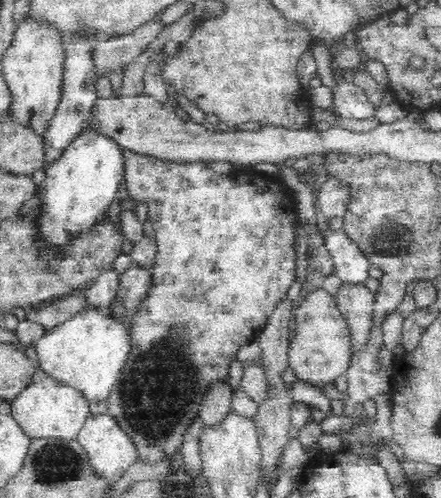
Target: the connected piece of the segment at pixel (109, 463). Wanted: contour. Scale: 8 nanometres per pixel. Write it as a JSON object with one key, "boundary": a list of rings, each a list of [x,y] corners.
{"boundary":[[[110,411],[104,412],[104,414],[90,413],[88,420],[84,422],[78,434],[77,440],[89,451],[93,468],[96,468],[99,474],[110,479],[118,480],[126,472],[126,468],[140,458],[139,446]]]}

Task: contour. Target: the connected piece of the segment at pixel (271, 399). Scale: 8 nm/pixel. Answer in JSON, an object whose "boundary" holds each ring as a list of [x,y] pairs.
{"boundary":[[[284,300],[282,304],[278,304],[278,308],[273,312],[268,319],[266,326],[255,336],[255,340],[259,342],[262,349],[259,363],[264,373],[264,390],[263,399],[258,403],[258,410],[255,416],[256,425],[259,426],[259,436],[261,453],[263,454],[264,470],[272,470],[276,464],[276,458],[280,456],[282,446],[291,438],[289,431],[291,428],[292,406],[294,406],[294,391],[292,391],[293,383],[288,383],[284,380],[289,370],[288,352],[288,319],[290,314],[295,310],[288,300]]]}

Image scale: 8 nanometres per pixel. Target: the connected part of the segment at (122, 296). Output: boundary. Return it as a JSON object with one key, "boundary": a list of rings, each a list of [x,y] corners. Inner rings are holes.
{"boundary":[[[132,261],[130,266],[121,272],[120,288],[116,299],[126,310],[123,312],[131,318],[137,302],[148,292],[151,285],[151,268],[140,265],[138,261]]]}

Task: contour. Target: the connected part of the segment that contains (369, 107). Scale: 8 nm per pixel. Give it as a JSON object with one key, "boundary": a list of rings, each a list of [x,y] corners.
{"boundary":[[[352,82],[336,83],[332,93],[331,106],[340,116],[362,120],[376,114],[378,106],[370,100],[364,88],[359,88]]]}

